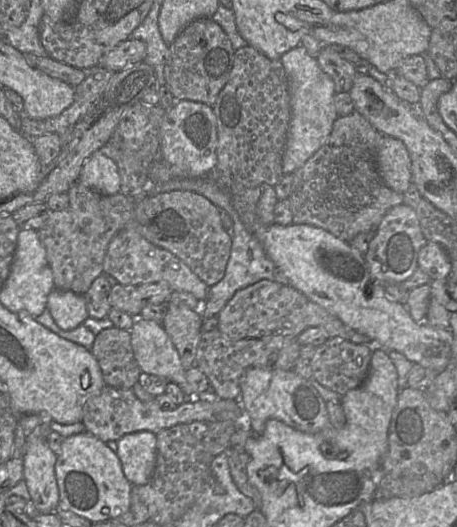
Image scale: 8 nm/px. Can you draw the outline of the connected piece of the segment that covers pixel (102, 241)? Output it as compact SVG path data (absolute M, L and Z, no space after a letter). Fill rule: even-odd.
M77 181L68 190L67 194L69 197L69 204L67 208L61 211L51 211L46 222L37 230L39 238L46 248L49 265L53 273L54 288L65 291L72 291L76 294L84 295L89 290L93 281L101 274L104 274L103 262L108 245L112 238L123 229L135 230L153 245L165 249L177 256L179 259L185 262L187 266L192 270L192 272L195 273L209 287L215 285L224 277L226 266L230 258L232 245L231 237L225 229L222 221L222 216L223 214L225 214L225 211L219 209L204 196L191 191L174 190L170 192L159 193L154 196L147 196L142 200L134 200L132 197L127 196L121 192L114 195L103 195L93 189L84 186L80 181Z

